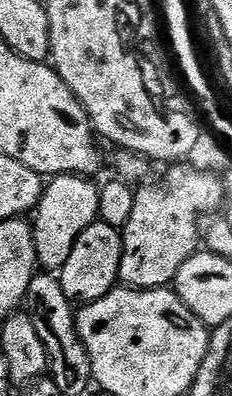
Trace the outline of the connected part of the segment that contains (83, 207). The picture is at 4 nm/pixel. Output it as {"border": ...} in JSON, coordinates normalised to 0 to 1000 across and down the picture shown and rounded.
{"border":[[[259,437],[246,447],[207,449],[134,548],[151,644],[181,682],[263,682],[306,644],[306,624],[323,624],[323,604],[358,593],[392,561],[422,556],[427,467],[401,457],[414,455],[345,437]]]}

